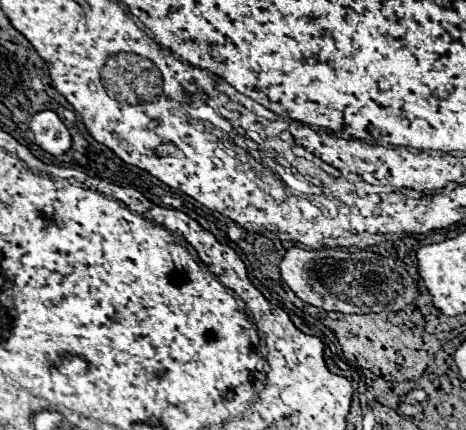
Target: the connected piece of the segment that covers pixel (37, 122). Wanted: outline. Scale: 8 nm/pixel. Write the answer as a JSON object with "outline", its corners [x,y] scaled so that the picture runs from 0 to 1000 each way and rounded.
{"outline":[[[90,256],[73,265],[64,279],[64,302],[73,307],[73,330],[116,363],[137,358],[155,340],[146,298],[112,256]]]}

